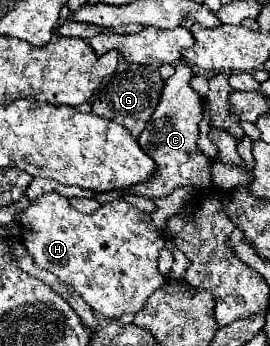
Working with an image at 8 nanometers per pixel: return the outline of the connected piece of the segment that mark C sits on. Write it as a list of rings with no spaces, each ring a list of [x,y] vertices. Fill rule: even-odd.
[[[187,64],[175,66],[175,74],[165,80],[161,100],[145,124],[145,130],[141,132],[139,146],[155,160],[157,172],[155,176],[145,182],[137,184],[127,189],[114,190],[110,192],[97,193],[95,199],[101,204],[125,197],[135,193],[149,200],[157,200],[163,196],[169,196],[177,188],[183,186],[193,186],[193,188],[207,188],[211,184],[211,160],[199,150],[197,140],[199,140],[199,122],[203,120],[203,98],[191,88],[189,80],[195,76],[193,68]]]

